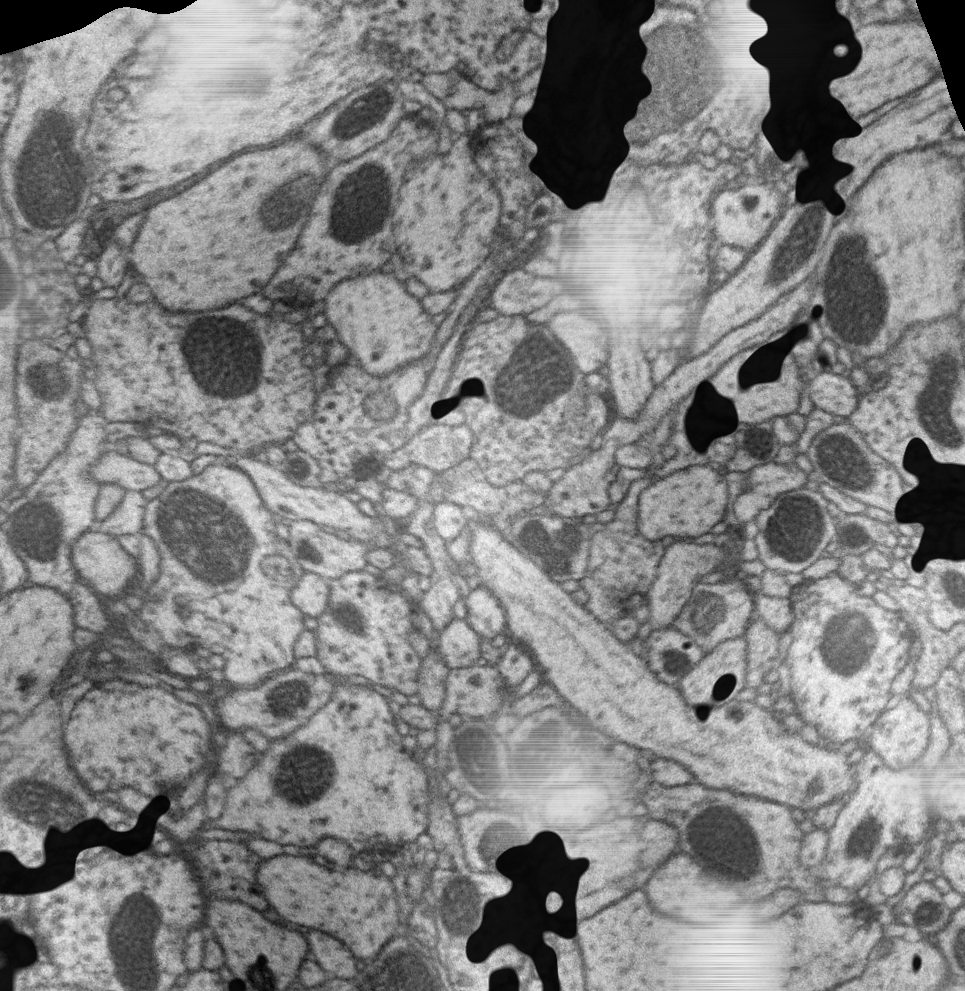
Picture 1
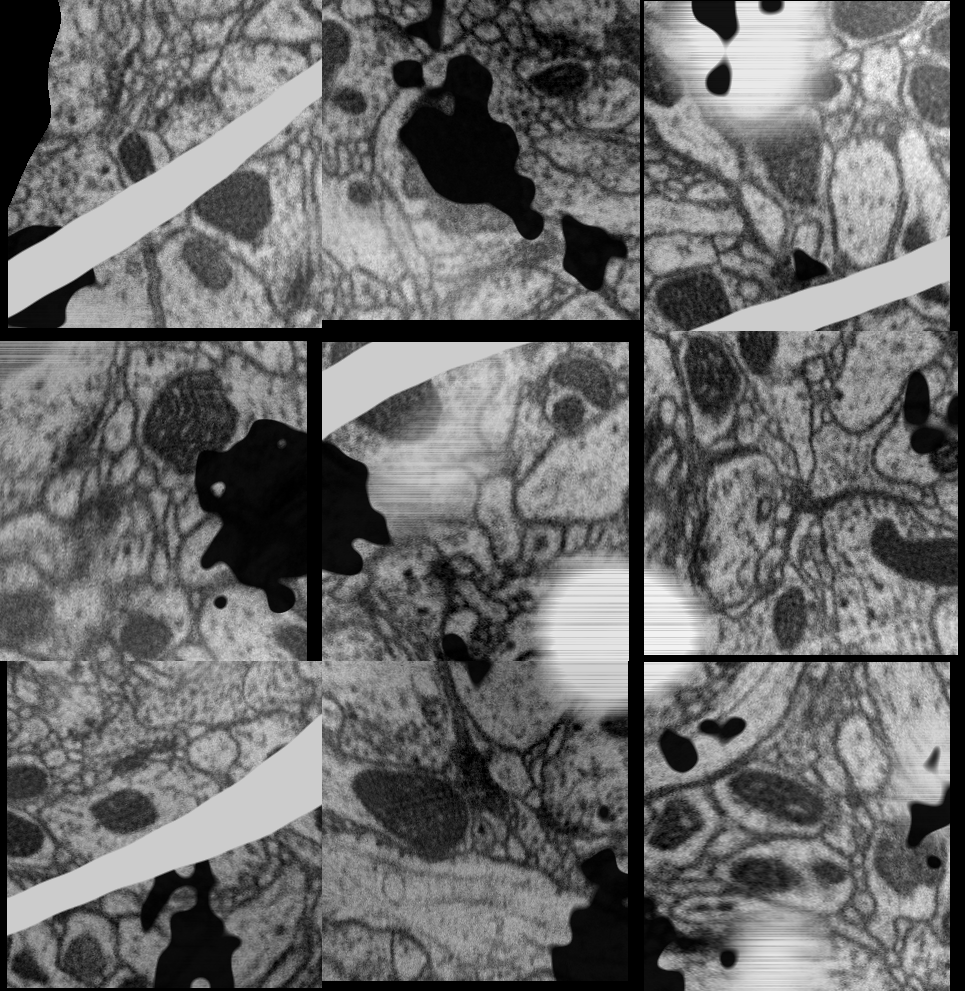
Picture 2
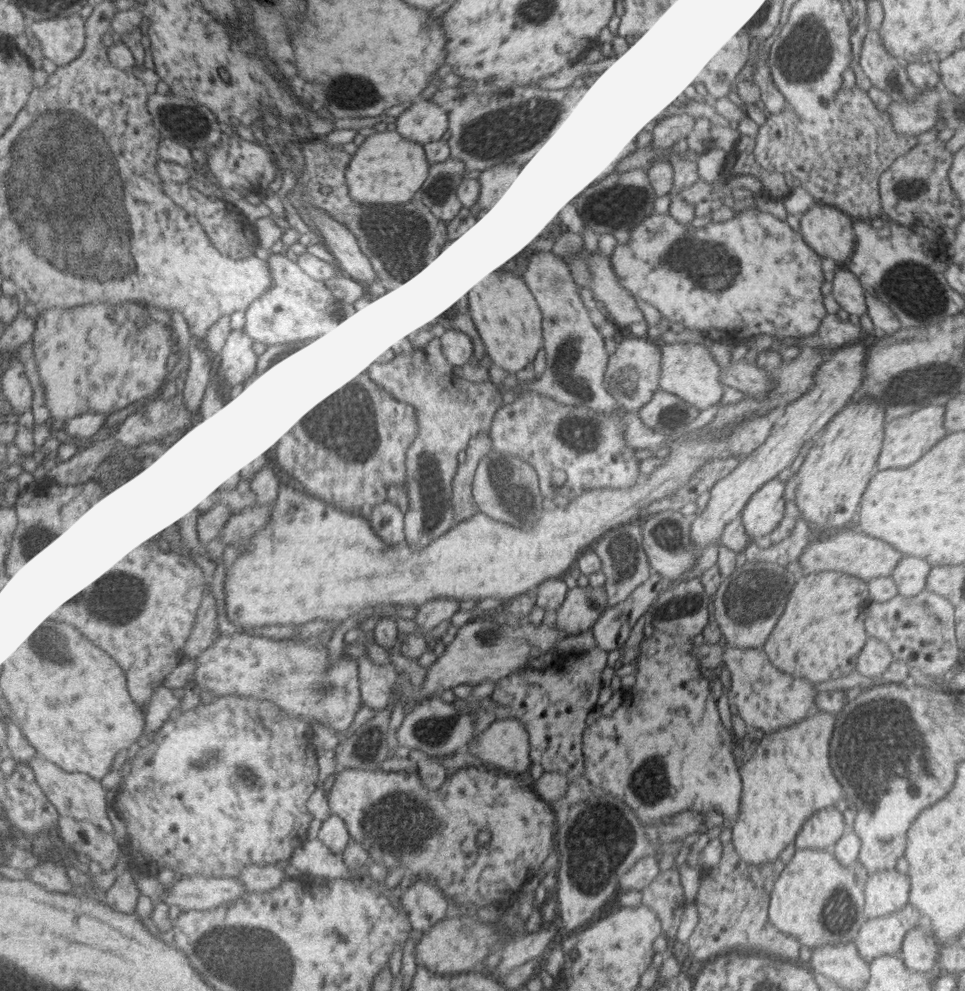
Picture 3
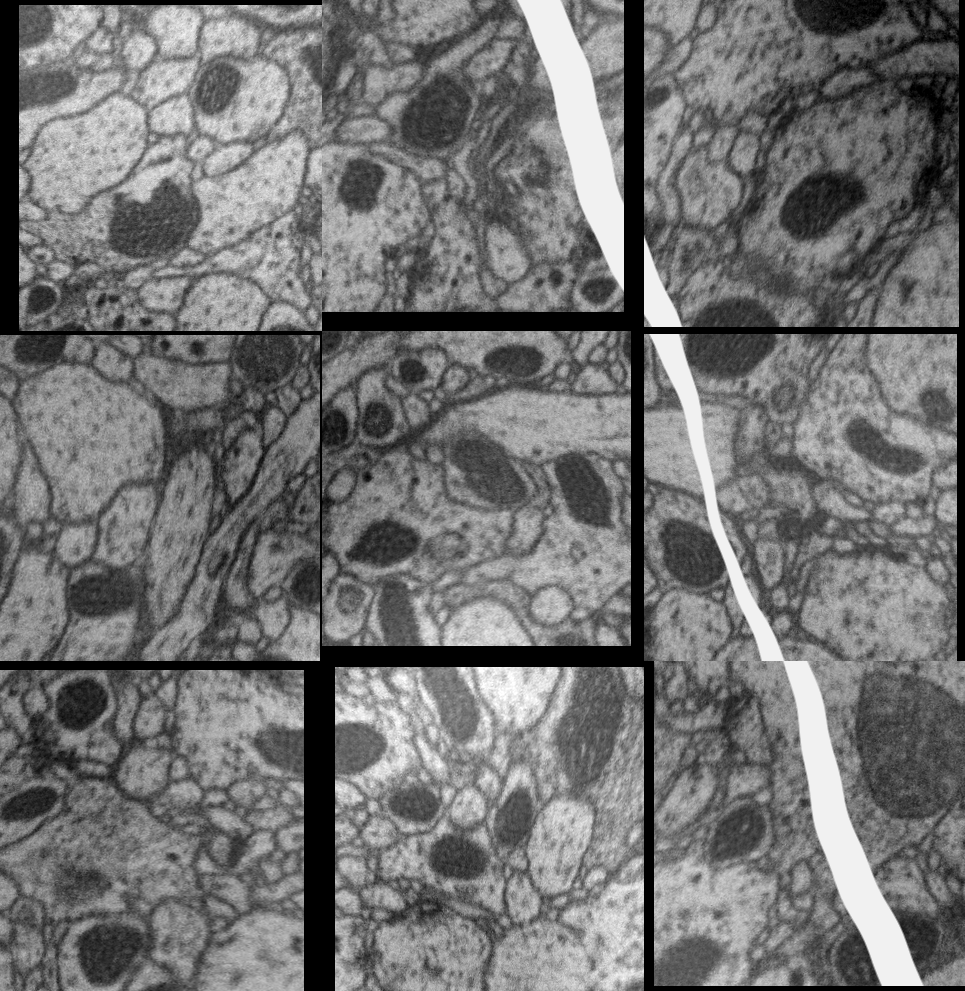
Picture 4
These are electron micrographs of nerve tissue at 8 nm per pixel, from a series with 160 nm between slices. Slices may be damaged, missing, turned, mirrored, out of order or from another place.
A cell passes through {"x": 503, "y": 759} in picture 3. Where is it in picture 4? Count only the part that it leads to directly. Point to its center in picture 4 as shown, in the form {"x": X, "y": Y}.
{"x": 506, "y": 258}

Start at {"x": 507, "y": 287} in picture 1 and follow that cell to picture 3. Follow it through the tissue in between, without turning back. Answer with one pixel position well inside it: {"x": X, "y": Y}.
{"x": 238, "y": 360}

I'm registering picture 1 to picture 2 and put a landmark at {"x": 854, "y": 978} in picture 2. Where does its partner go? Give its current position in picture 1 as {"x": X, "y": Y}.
{"x": 399, "y": 812}

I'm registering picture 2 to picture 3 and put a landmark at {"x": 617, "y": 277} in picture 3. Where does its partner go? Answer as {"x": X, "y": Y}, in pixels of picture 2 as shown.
{"x": 38, "y": 834}

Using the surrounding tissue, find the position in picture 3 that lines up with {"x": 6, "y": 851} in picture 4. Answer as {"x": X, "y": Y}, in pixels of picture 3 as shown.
{"x": 923, "y": 134}

